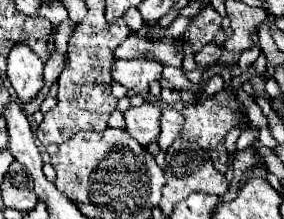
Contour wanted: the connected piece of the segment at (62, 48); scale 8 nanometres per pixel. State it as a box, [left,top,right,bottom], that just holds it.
[55,18,76,67]

